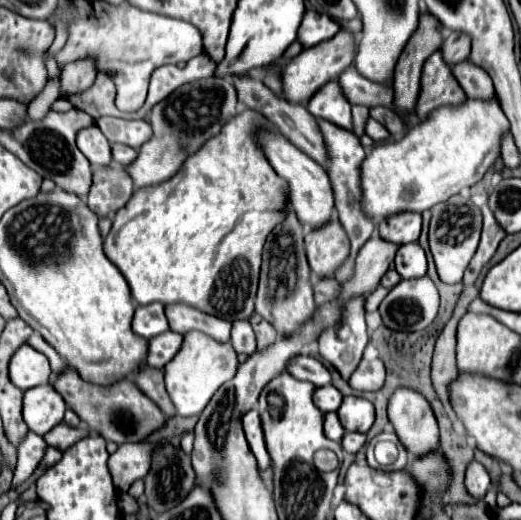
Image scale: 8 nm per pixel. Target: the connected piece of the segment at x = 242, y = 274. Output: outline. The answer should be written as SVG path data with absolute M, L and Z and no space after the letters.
M246 109L244 113L238 113L236 117L232 117L220 131L220 135L208 139L208 143L204 143L204 147L200 147L200 151L196 151L196 155L190 155L184 161L184 167L180 167L180 171L158 185L150 185L150 187L140 187L134 191L134 195L130 197L130 201L116 213L114 223L112 223L112 231L108 233L106 241L104 241L104 253L108 255L108 259L120 269L120 273L126 277L132 297L136 299L138 305L148 305L154 301L160 301L164 305L170 303L186 303L192 305L208 315L226 319L226 321L236 321L236 319L248 319L254 313L254 297L256 297L256 289L258 289L258 275L260 275L260 263L262 263L262 247L268 239L268 235L274 231L276 225L280 225L284 221L284 209L286 209L286 193L288 193L288 185L286 181L272 169L272 165L268 163L264 151L260 149L258 141L256 141L256 133L262 129L272 127L272 123L268 119L264 119L262 115L258 115L252 109Z

